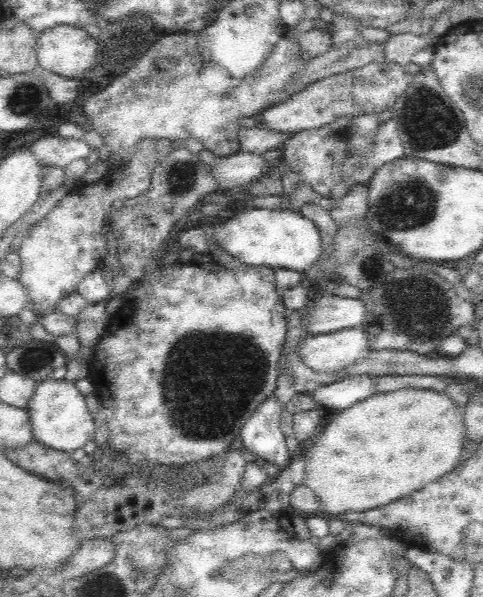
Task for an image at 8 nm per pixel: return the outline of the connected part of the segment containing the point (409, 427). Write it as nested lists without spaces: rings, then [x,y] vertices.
[[[399,389],[393,393],[373,393],[369,397],[354,403],[351,407],[341,410],[339,413],[330,415],[326,424],[323,424],[321,433],[316,436],[316,439],[311,447],[306,448],[305,451],[300,453],[304,456],[305,460],[305,473],[304,473],[304,484],[313,491],[315,498],[319,501],[319,512],[323,512],[323,516],[328,515],[333,517],[340,517],[343,513],[347,514],[350,512],[367,511],[367,509],[375,509],[375,507],[383,507],[391,501],[397,501],[401,497],[407,497],[411,495],[413,491],[425,487],[427,483],[431,481],[437,481],[439,477],[443,477],[445,473],[449,473],[455,463],[457,463],[457,457],[461,453],[461,440],[464,435],[465,426],[462,420],[462,407],[459,407],[456,402],[451,399],[445,392],[437,393],[429,389]]]

